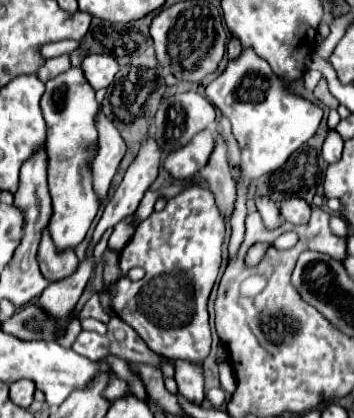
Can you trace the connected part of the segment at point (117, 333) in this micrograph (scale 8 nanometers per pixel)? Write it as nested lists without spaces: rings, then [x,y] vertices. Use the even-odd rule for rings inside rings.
[[[118,317],[108,323],[106,335],[80,331],[72,345],[72,351],[88,357],[90,361],[104,361],[108,355],[114,355],[130,363],[148,363],[160,367],[160,355],[150,351],[148,345],[136,335],[136,331],[132,331],[132,327],[128,327],[124,321],[120,323]]]

